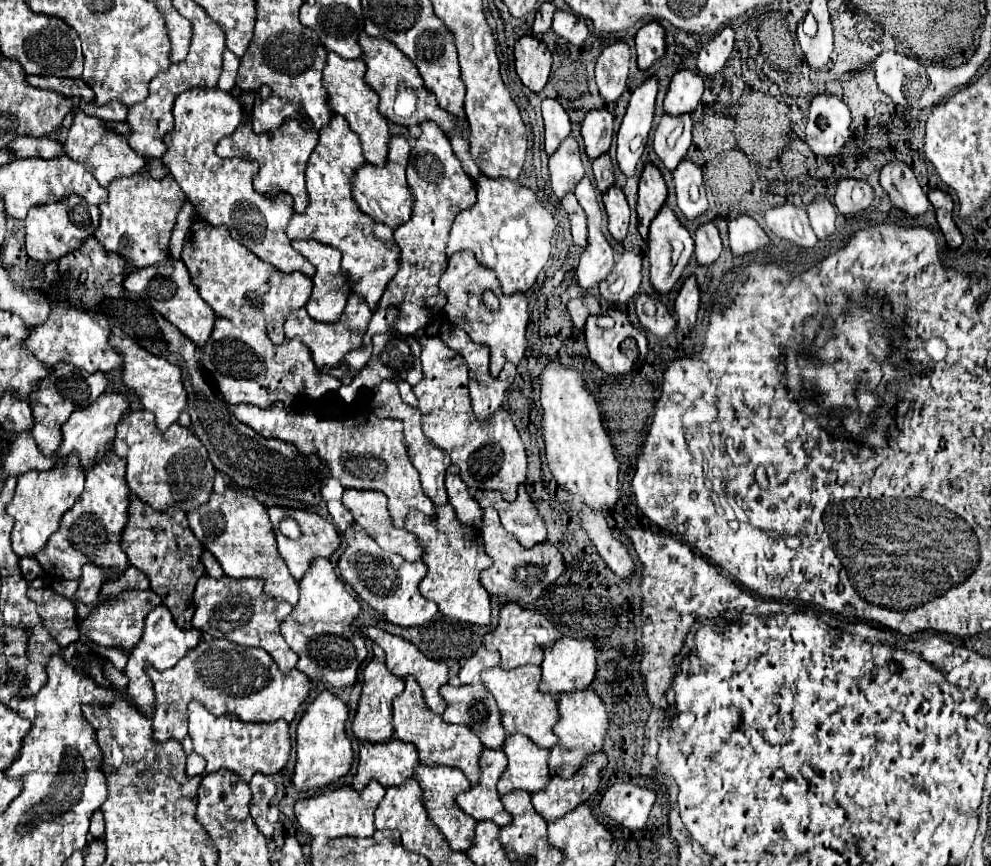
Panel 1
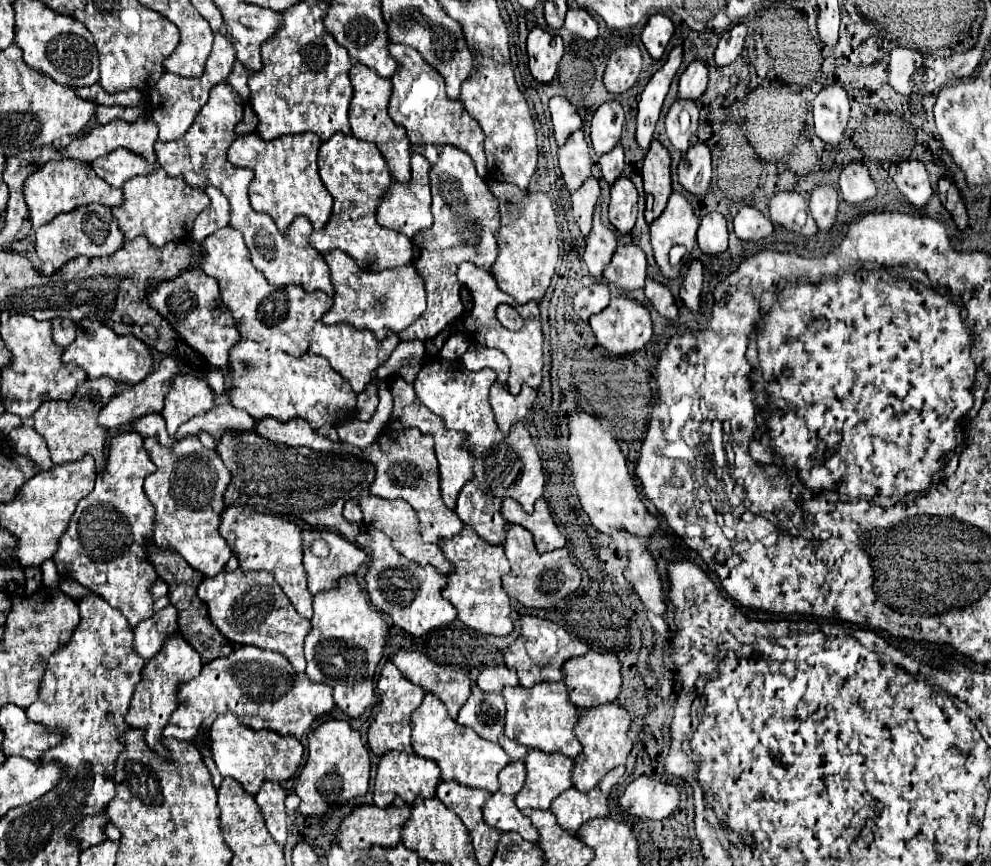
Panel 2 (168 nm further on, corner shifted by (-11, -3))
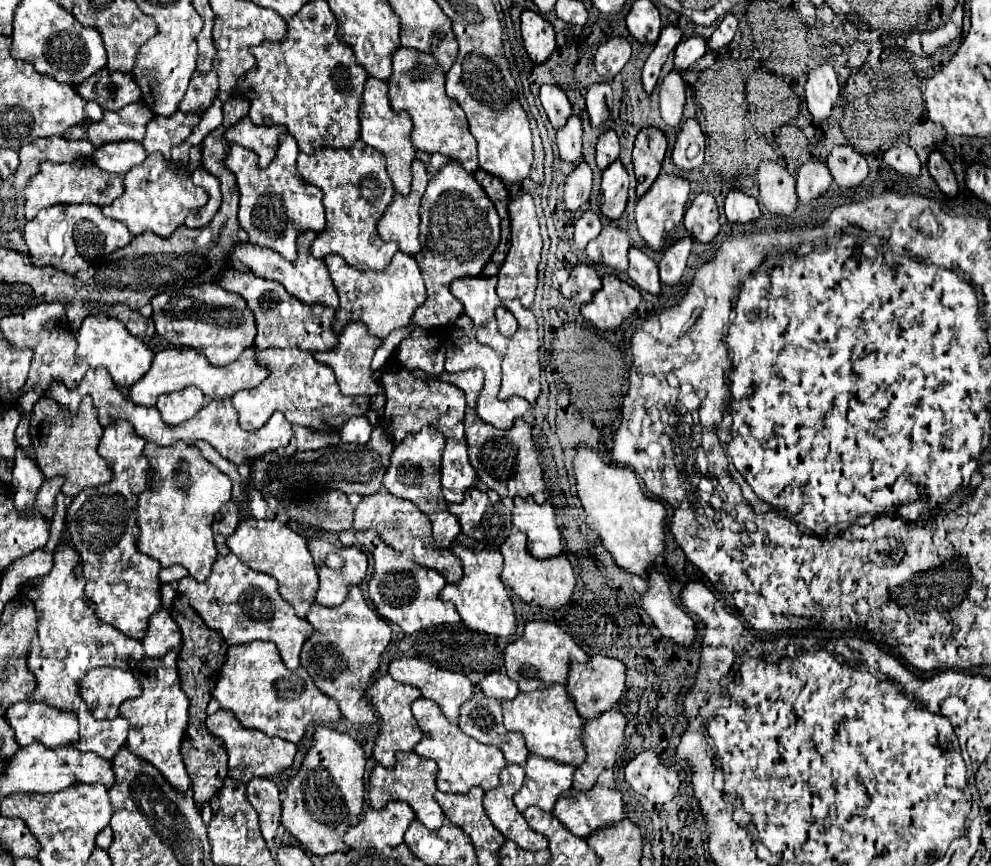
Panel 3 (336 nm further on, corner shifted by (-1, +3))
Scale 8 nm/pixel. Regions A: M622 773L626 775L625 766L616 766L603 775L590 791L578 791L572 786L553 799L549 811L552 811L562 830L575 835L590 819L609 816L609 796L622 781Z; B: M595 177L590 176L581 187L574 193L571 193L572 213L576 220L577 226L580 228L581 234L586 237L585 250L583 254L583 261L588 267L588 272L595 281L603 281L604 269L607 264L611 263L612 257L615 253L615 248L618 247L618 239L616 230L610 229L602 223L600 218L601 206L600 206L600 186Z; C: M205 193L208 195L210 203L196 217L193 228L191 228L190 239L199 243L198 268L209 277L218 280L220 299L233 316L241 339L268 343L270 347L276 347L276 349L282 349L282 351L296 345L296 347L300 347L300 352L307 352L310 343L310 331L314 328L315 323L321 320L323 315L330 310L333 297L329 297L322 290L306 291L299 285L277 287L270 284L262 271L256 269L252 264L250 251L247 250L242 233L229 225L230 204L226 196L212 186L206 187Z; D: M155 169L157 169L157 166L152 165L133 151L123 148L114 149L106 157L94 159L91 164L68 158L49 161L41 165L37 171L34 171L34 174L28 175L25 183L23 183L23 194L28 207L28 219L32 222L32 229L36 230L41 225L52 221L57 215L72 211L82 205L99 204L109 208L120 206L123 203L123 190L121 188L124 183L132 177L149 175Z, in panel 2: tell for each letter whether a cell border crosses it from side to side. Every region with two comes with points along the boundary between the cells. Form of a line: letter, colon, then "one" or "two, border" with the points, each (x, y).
A: one
B: two, border (599, 204), (594, 209), (591, 227), (586, 237)
C: two, border (228, 224), (209, 234), (199, 244)
D: two, border (91, 164), (91, 167), (99, 176), (112, 186), (120, 188)

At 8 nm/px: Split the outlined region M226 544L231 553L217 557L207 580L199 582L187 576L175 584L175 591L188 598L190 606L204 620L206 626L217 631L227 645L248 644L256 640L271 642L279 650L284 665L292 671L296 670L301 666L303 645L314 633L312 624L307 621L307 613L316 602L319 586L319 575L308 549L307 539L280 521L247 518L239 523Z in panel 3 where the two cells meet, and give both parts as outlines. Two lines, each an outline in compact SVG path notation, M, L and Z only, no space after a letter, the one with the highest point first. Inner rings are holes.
M247 518L237 526L237 530L228 537L226 544L230 552L250 569L269 574L278 583L280 595L295 609L296 616L304 619L316 602L319 575L308 542L286 524L277 520L258 520Z
M232 553L218 556L210 576L204 582L185 577L175 584L175 591L188 598L192 609L206 626L217 631L229 646L252 641L271 642L280 652L284 665L296 670L301 666L300 655L304 643L312 637L314 628L307 618L296 616L295 609L280 595L278 583L269 574L250 569Z

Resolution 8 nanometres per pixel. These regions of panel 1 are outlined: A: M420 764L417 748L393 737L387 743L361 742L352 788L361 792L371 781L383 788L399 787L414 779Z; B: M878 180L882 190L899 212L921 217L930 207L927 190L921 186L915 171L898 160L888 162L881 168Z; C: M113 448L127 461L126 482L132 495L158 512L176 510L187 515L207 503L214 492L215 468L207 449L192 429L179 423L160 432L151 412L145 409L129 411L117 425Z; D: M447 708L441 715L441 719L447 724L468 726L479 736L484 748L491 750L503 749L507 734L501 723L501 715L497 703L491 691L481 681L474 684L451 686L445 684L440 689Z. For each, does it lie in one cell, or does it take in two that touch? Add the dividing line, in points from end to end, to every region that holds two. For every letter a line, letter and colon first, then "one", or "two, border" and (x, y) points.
A: one
B: one
C: one
D: one

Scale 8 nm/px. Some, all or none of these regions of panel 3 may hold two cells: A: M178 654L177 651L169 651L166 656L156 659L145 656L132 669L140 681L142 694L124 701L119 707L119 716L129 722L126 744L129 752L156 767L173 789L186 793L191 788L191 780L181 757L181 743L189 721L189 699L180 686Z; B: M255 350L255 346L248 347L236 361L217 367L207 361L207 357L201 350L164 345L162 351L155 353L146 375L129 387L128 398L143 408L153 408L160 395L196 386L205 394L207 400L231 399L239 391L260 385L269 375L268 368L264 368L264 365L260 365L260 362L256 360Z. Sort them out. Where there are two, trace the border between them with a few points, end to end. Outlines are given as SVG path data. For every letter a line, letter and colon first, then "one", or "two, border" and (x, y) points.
A: one
B: one

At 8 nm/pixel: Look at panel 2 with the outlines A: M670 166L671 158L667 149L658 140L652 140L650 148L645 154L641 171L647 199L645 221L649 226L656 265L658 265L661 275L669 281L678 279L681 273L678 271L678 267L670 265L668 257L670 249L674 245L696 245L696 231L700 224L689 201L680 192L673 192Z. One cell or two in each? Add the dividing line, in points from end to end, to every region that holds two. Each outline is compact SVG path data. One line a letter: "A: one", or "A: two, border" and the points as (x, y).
A: two, border (672, 191), (667, 198), (665, 207), (649, 226)

